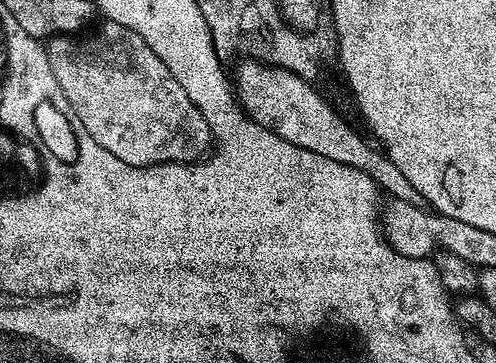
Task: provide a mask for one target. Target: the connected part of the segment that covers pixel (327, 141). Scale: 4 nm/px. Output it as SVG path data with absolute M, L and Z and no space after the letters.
M252 59L242 60L238 65L241 66L237 69L237 77L235 73L235 89L250 120L300 149L360 169L392 200L426 208L423 195L407 182L399 167L380 148L373 149L312 86L314 84L308 78L280 69L278 65L267 65Z

